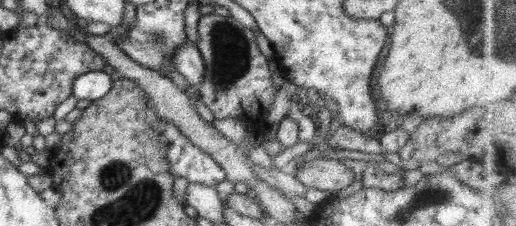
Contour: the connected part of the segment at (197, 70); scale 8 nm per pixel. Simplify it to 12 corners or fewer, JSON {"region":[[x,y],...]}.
{"region":[[188,40],[173,55],[173,70],[199,86],[205,62]]}

